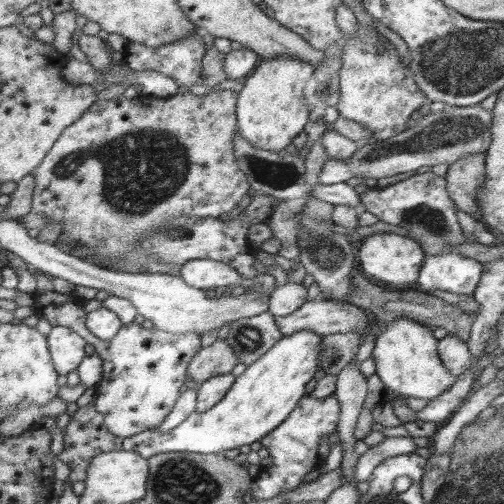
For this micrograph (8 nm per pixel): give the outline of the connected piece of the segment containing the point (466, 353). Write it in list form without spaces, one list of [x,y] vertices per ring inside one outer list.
[[[446,335],[438,340],[437,351],[444,367],[454,375],[462,375],[470,366],[477,363],[467,343],[454,335]]]

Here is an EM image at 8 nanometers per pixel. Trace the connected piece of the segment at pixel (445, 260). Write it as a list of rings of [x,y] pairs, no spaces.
[[[426,253],[418,274],[417,288],[431,293],[445,290],[450,294],[472,296],[482,276],[483,264],[458,253]]]

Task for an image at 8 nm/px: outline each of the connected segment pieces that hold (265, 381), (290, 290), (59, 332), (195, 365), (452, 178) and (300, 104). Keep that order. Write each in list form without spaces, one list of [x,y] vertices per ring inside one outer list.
[[[308,329],[283,335],[278,342],[274,343],[274,346],[270,347],[270,350],[267,350],[256,362],[247,366],[239,377],[235,377],[230,390],[227,390],[224,398],[216,406],[203,413],[192,412],[184,422],[170,431],[158,431],[157,428],[152,428],[126,437],[122,442],[122,451],[134,452],[146,459],[158,454],[184,453],[186,451],[194,451],[198,454],[218,454],[260,440],[279,424],[282,424],[290,412],[294,410],[296,403],[304,396],[306,384],[312,380],[316,370],[318,371],[318,362],[320,362],[318,358],[322,356],[322,338],[322,335]]]
[[[286,283],[274,289],[269,295],[268,311],[275,318],[293,314],[307,302],[307,288],[302,284]]]
[[[52,326],[46,340],[51,361],[58,374],[74,372],[86,356],[84,346],[87,342],[70,328]]]
[[[216,339],[210,346],[202,347],[188,364],[188,376],[200,384],[208,378],[228,374],[238,364],[238,357],[227,339]]]
[[[468,154],[450,165],[444,176],[447,192],[455,206],[473,220],[483,225],[483,215],[479,206],[479,190],[486,183],[484,154]]]
[[[270,58],[270,60],[260,60],[254,70],[244,79],[243,88],[237,98],[237,127],[240,134],[254,148],[284,153],[284,148],[290,146],[292,140],[304,131],[306,122],[313,117],[310,113],[311,103],[305,101],[304,98],[304,87],[315,70],[316,68],[310,62],[302,62],[300,58]]]

